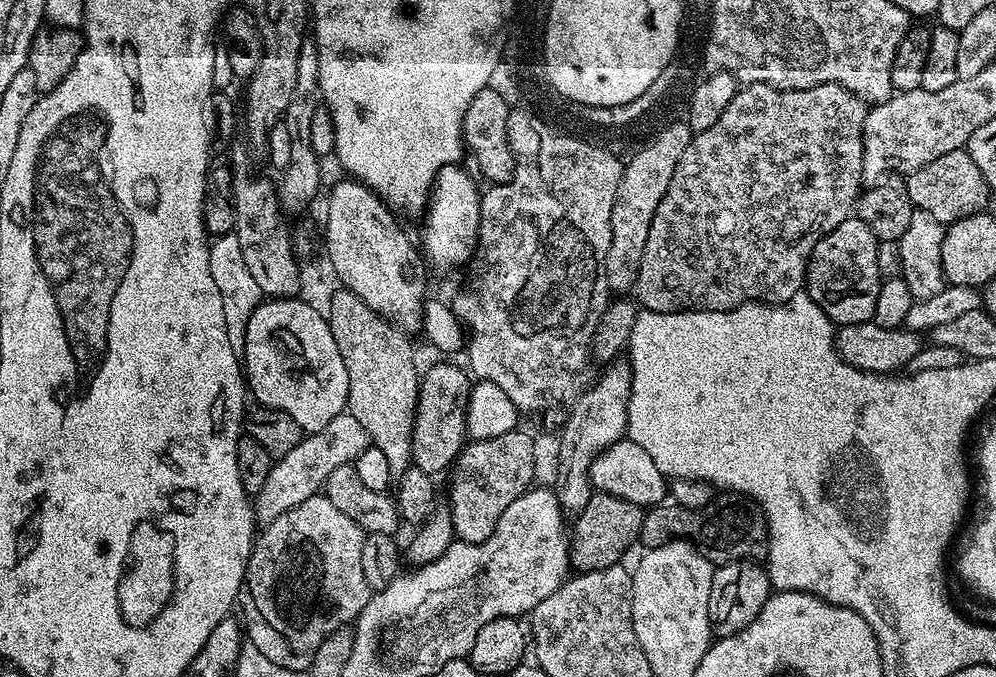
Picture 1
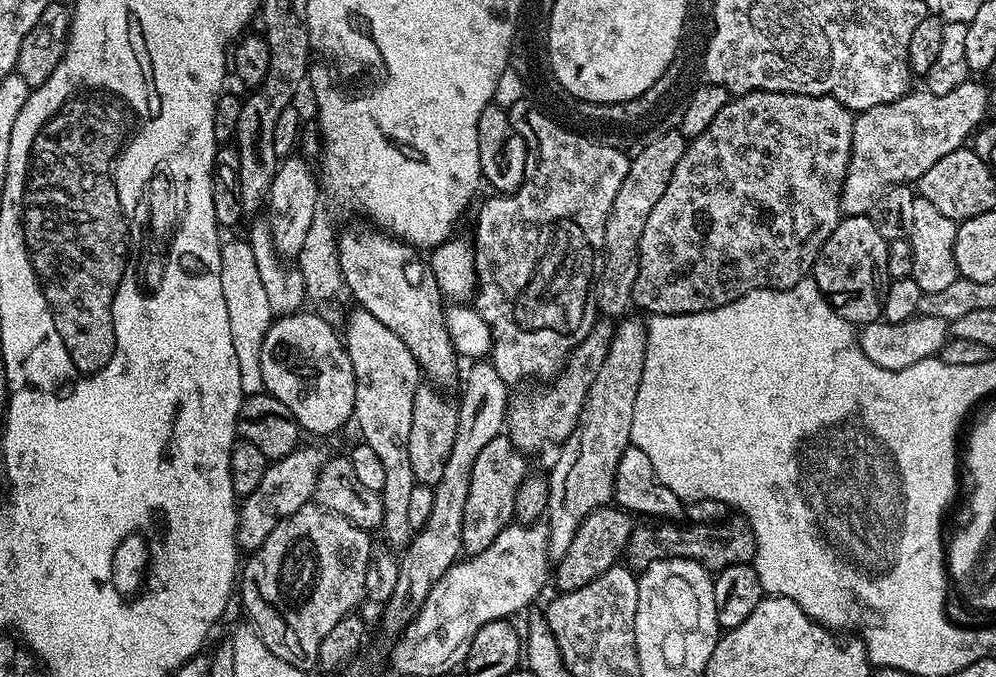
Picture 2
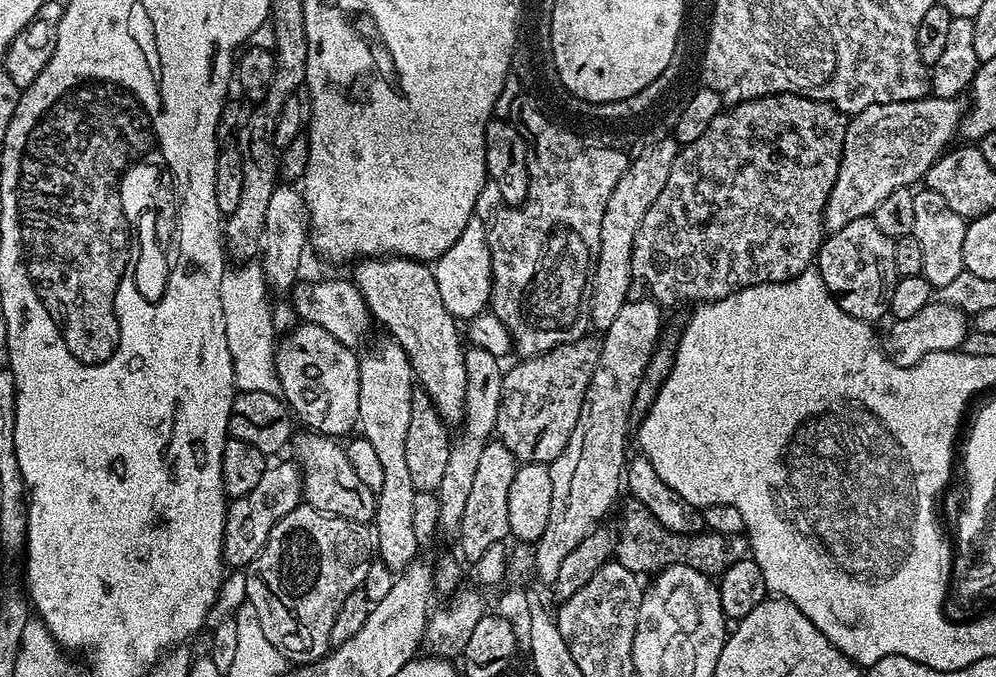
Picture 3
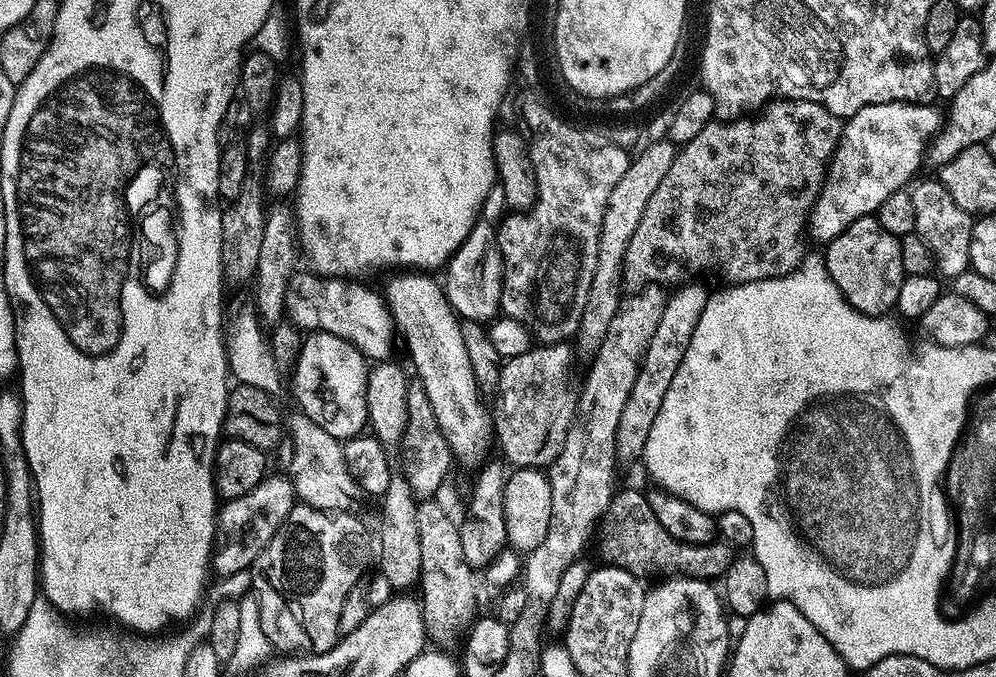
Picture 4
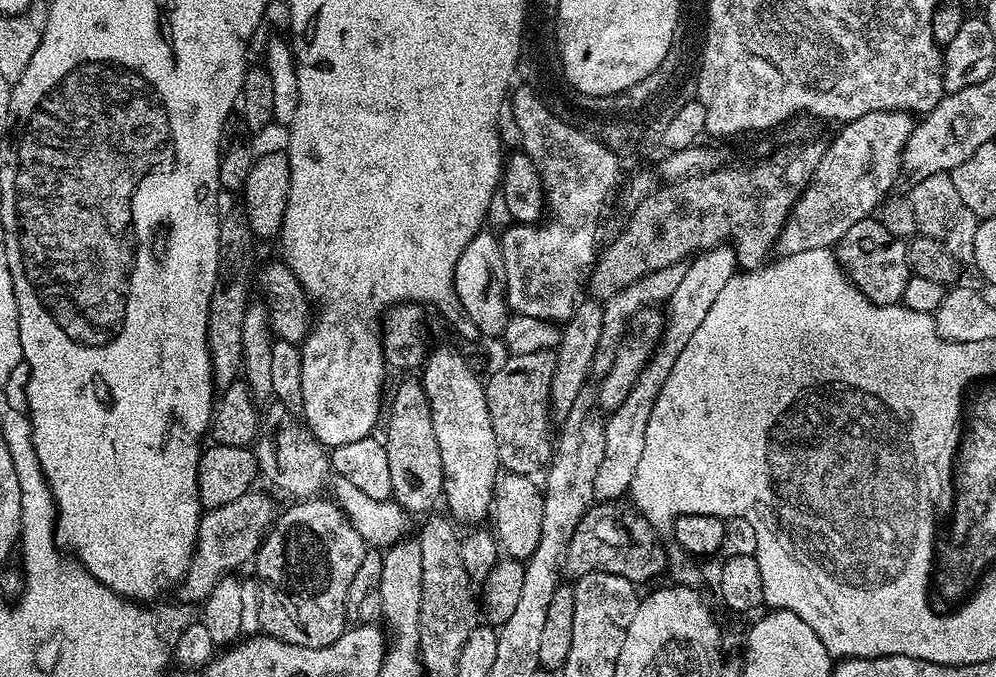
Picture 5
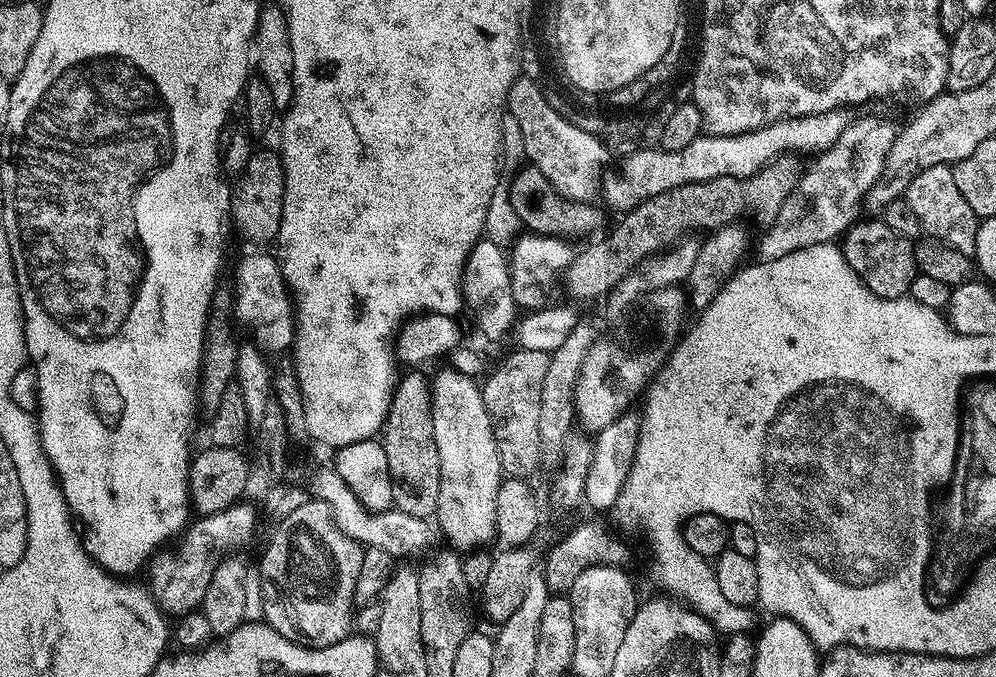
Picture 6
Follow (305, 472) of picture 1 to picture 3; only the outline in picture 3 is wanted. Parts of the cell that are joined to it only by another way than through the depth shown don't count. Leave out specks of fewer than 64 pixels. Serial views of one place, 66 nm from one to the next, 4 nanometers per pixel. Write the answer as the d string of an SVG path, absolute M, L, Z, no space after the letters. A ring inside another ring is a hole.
M273 463L262 474L262 482L250 490L250 494L235 497L228 505L228 521L224 527L224 562L229 569L247 569L266 546L266 538L270 538L270 530L290 510L294 510L302 502L302 472L294 463Z

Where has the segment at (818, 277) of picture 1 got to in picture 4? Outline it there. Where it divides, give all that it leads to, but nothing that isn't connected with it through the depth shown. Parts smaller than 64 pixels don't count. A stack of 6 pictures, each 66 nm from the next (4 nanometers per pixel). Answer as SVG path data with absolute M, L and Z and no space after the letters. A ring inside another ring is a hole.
M875 215L858 218L838 238L827 241L822 255L830 278L842 290L842 294L862 314L883 316L891 313L898 302L898 290L902 290L904 267L900 241L894 234L882 230Z

